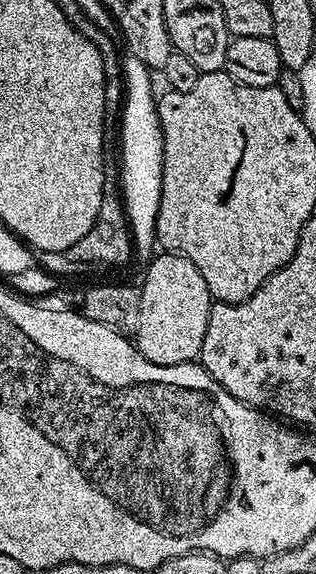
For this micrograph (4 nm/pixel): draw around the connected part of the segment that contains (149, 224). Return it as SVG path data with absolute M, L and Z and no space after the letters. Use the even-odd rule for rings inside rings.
M131 64L123 67L124 102L123 116L120 120L121 191L127 223L131 225L134 259L147 262L152 259L157 248L155 227L163 181L163 131L157 94L153 92L151 82L152 73L143 64Z

